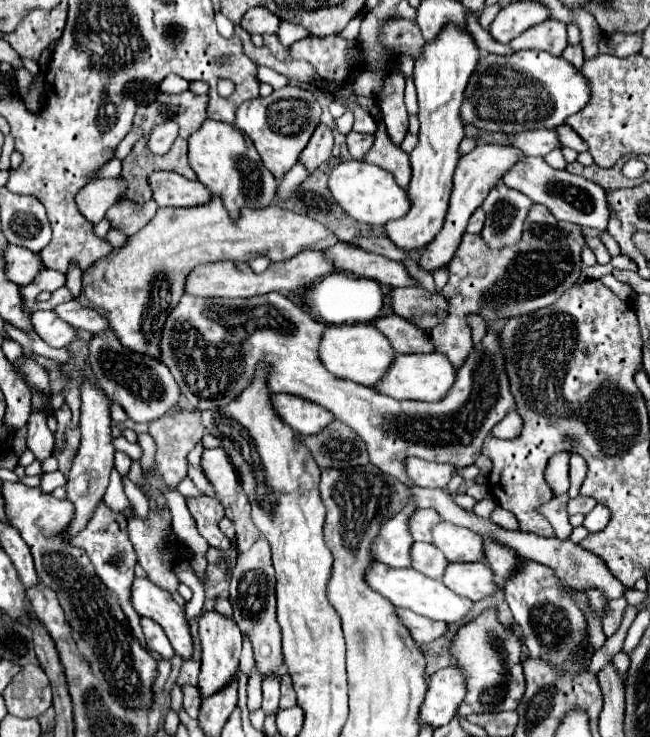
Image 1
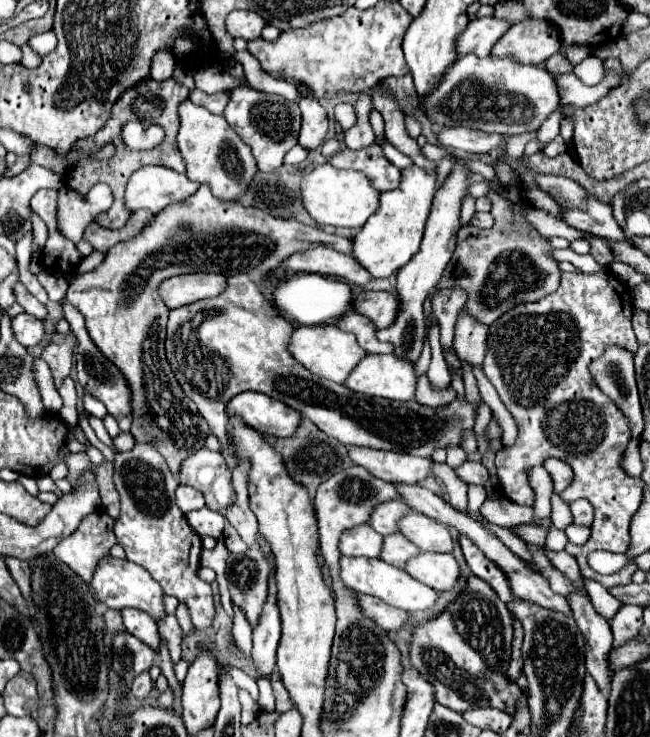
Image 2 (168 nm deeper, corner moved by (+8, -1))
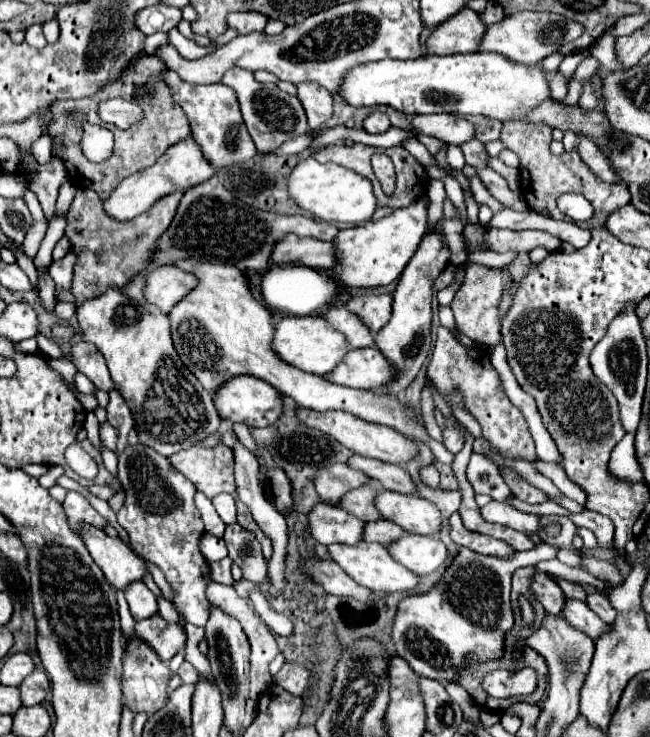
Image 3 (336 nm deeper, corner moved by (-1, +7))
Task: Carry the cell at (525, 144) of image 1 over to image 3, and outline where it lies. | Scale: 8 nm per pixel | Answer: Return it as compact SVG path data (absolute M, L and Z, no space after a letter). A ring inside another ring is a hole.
M428 114L428 116L414 116L412 124L418 132L434 136L444 144L462 146L466 140L476 138L476 128L462 116L454 114Z

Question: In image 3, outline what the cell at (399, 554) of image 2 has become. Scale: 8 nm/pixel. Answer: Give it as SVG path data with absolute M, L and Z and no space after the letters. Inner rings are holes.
M378 520L378 522L368 522L366 530L364 530L364 540L366 542L378 542L382 546L392 544L394 540L398 540L398 536L404 536L406 532L402 532L402 528L398 528L398 524L390 524L390 520Z

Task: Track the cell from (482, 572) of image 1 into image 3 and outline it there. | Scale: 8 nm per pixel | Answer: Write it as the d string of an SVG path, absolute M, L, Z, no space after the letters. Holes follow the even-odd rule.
M404 534L398 542L388 546L394 560L418 576L436 572L448 558L448 548L436 536Z

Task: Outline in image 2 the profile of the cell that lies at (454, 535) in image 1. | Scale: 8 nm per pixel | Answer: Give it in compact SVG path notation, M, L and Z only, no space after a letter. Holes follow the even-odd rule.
M409 512L397 522L397 526L399 532L423 552L451 552L453 548L453 538L447 526L437 524L437 520L429 516Z

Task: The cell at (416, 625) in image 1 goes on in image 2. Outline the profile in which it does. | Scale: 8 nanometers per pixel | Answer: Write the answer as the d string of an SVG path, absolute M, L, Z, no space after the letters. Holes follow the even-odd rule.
M355 594L355 598L357 598L357 606L363 612L363 616L373 620L377 626L381 626L385 630L397 630L407 620L407 614L403 610L393 608L393 606L385 604L383 600L377 600L375 596Z

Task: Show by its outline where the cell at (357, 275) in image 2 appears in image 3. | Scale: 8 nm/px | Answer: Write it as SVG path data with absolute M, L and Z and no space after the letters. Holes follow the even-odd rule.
M288 234L272 250L276 264L302 264L310 268L332 270L334 268L334 244L314 238L300 238Z

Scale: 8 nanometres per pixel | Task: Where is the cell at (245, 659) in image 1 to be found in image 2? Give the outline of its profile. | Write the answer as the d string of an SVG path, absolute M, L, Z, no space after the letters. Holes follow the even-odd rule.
M219 540L215 550L203 550L203 552L201 552L201 566L207 566L207 568L211 568L211 570L217 572L217 582L219 582L219 592L221 592L223 608L227 610L229 616L233 616L231 598L229 598L229 590L227 590L227 578L225 578L227 554L229 554L229 550L227 550L225 544L221 544L221 540Z

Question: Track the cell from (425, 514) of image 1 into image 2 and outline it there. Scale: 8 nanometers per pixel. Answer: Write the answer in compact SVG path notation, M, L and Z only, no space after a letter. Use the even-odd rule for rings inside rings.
M389 500L389 502L383 502L383 504L379 504L379 506L373 508L367 524L375 532L387 536L389 532L397 532L397 520L401 516L405 516L405 512L411 512L405 502L401 502L401 500Z

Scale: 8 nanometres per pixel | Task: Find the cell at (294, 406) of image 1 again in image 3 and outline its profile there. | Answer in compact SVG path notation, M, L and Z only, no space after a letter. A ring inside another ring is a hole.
M236 376L230 382L226 382L214 396L214 404L218 408L218 414L222 418L230 418L232 422L242 422L250 428L266 428L282 416L282 394L274 390L264 380L258 380L254 376Z

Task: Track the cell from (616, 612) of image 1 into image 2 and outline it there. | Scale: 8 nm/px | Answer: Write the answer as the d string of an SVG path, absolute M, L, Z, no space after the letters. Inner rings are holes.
M583 578L583 584L585 584L587 592L591 594L591 600L593 600L595 610L597 610L601 616L605 616L607 620L611 620L611 618L617 614L617 610L621 608L621 602L619 602L615 596L611 596L611 594L609 594L599 582L595 582L595 580Z

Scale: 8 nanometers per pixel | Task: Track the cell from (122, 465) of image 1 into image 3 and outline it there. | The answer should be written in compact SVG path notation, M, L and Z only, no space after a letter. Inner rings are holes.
M84 427L80 428L76 435L76 440L74 444L70 444L68 446L68 450L66 450L66 462L68 462L68 466L76 472L76 474L80 474L82 478L88 478L88 480L92 480L94 476L96 476L96 472L98 472L98 468L96 468L96 462L82 450L81 442L87 438L87 432Z

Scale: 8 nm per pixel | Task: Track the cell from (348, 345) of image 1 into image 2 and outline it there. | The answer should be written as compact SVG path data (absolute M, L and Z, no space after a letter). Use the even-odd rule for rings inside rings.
M335 324L297 326L289 340L289 354L315 376L327 378L331 382L343 382L345 376L349 376L349 372L357 366L357 360L365 356L365 352L357 348L357 340L353 340L349 332L341 332Z

